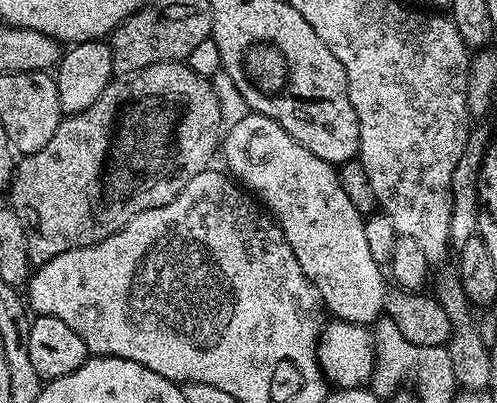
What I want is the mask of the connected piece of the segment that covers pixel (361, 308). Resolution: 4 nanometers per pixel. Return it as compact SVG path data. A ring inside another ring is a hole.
M251 111L242 119L231 122L223 134L222 157L223 153L224 161L228 164L227 172L274 218L286 235L286 243L290 243L290 251L294 251L294 259L298 259L298 267L302 267L310 283L318 287L325 310L331 316L333 313L337 322L368 327L379 321L385 313L396 324L398 331L402 331L406 340L415 345L441 347L452 338L450 319L446 311L442 311L435 296L420 297L424 295L416 291L396 291L388 301L390 281L374 255L370 255L364 217L356 210L354 203L350 203L346 191L342 191L339 172L330 162L318 159L314 151L306 151L306 147L302 147L298 139L274 123L274 119Z

